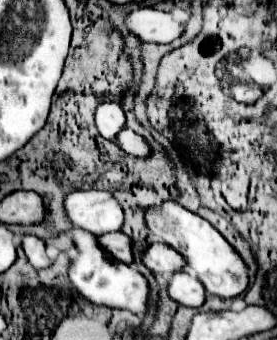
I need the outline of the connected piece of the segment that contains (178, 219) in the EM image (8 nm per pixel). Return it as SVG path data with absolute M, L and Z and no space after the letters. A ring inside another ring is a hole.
M165 202L161 206L149 208L145 212L147 216L147 228L149 232L169 246L175 246L185 258L187 258L187 270L189 274L197 274L197 278L203 282L209 294L219 298L237 298L241 296L249 286L249 268L239 256L239 252L199 214L189 212L177 202Z

